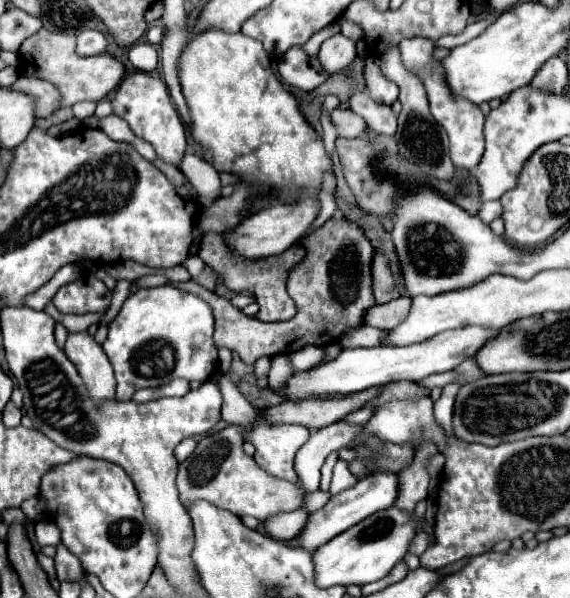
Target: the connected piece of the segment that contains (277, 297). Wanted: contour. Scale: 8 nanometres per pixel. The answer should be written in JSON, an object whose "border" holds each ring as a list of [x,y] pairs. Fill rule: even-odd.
{"border":[[[208,233],[202,239],[202,247],[198,251],[198,255],[204,259],[204,263],[208,263],[210,267],[218,269],[224,285],[230,291],[250,291],[256,297],[258,303],[258,313],[256,319],[260,321],[288,321],[290,317],[294,317],[296,313],[296,305],[292,303],[288,291],[286,291],[286,281],[292,273],[292,269],[306,257],[306,249],[300,245],[290,247],[286,253],[278,255],[278,257],[260,257],[260,259],[246,259],[246,257],[238,257],[234,253],[230,253],[224,235],[220,233]]]}

